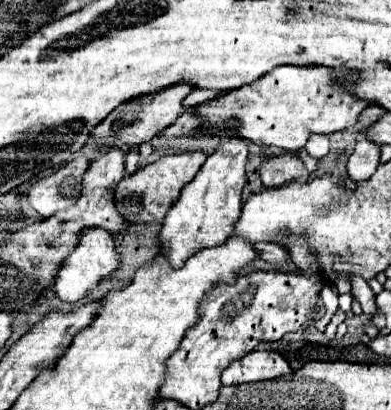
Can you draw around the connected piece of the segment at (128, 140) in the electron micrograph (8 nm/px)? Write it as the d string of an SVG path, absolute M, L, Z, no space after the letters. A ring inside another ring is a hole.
M169 87L167 91L161 91L159 95L147 95L147 99L133 99L131 103L123 103L119 105L111 115L107 115L107 119L103 119L103 123L99 123L91 137L93 143L99 147L133 147L133 145L141 145L145 141L151 141L155 137L155 133L167 129L183 111L183 99L191 93L193 89L189 87Z

